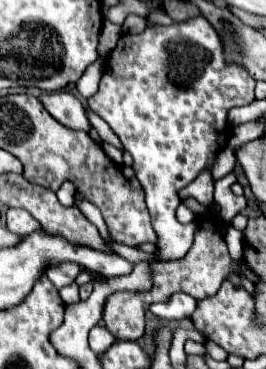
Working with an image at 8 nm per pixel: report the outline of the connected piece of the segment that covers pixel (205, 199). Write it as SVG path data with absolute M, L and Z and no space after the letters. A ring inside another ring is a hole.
M211 167L201 171L201 175L197 177L195 183L187 185L185 189L179 191L179 197L183 199L185 195L193 195L199 203L203 205L211 205L213 203L213 175L211 175Z

